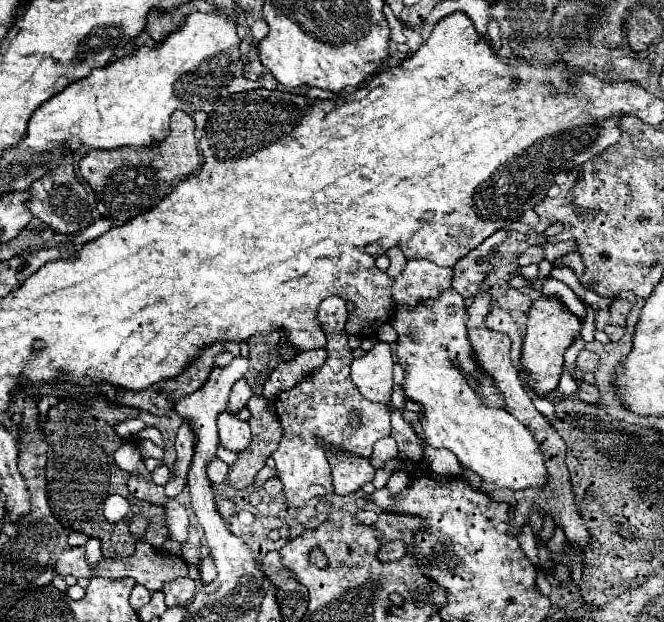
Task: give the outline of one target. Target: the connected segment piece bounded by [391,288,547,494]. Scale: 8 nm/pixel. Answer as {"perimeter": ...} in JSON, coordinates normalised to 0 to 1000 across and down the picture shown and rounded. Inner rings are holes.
{"perimeter":[[[682,463],[667,466],[658,479],[637,482],[625,495],[595,495],[589,524],[598,534],[595,566],[610,595],[604,617],[610,640],[634,650],[637,662],[631,678],[637,682],[643,711],[652,720],[679,723],[700,752],[718,759],[727,768],[727,791],[739,794],[752,785],[815,785],[824,772],[824,752],[812,714],[776,669],[755,656],[758,643],[742,614],[721,598],[703,547],[700,508],[700,482]],[[682,579],[688,579],[691,588],[685,588]],[[697,598],[715,601],[724,633],[706,621]]]}

